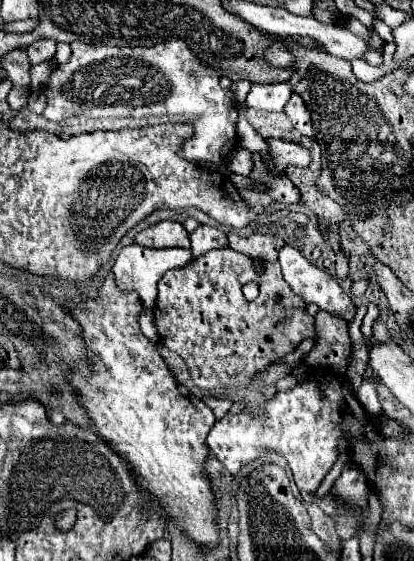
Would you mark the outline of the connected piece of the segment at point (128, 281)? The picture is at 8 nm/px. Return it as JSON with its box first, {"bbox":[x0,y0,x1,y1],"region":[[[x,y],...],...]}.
{"bbox":[113,244,191,308],"region":[[[129,244],[121,250],[121,254],[117,256],[115,264],[113,264],[113,274],[115,274],[115,282],[123,288],[123,290],[135,290],[139,292],[143,306],[145,308],[153,308],[155,300],[157,300],[157,282],[161,280],[161,276],[167,270],[173,268],[183,268],[185,264],[191,262],[191,252],[185,248],[164,248],[151,249],[139,244]]]}

